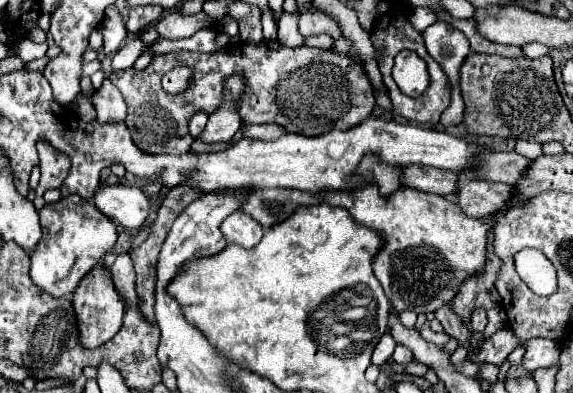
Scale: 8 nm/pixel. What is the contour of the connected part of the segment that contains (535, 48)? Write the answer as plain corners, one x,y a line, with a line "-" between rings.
526,43
524,47
522,47
522,51
524,51
524,55
526,57
530,57
530,59
536,59
536,57
542,57
542,55
546,55
548,53
548,47
546,45
542,45
542,43

